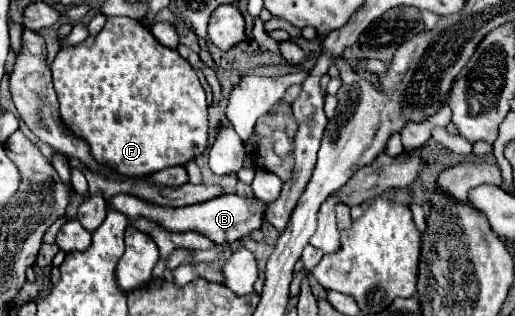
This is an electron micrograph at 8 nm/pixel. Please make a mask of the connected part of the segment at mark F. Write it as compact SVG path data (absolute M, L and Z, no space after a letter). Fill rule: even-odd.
M109 16L97 36L73 48L61 48L51 64L53 86L61 104L61 118L73 134L83 138L97 162L119 174L137 178L171 166L185 166L207 150L207 100L191 64L171 48L161 46L139 20Z

